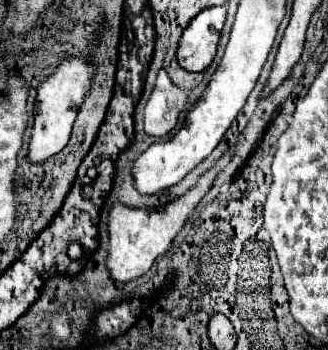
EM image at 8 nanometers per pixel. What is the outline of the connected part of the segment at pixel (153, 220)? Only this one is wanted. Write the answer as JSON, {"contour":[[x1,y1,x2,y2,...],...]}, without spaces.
{"contour":[[232,150,226,156,222,156,220,162,198,180,196,188,192,188,190,192,180,196,176,202,170,202,170,206,166,206,162,210,126,208,124,204,118,204,118,202,110,206,110,216,108,216,110,242,108,242,108,258,106,258,106,268,108,268,110,278,114,278,116,282,130,282,150,270,150,266,154,264,158,254,164,254,170,248,174,236,182,230,186,218,192,214,192,210,198,206,198,202,210,190,214,176,230,162,230,154,232,154]]}

